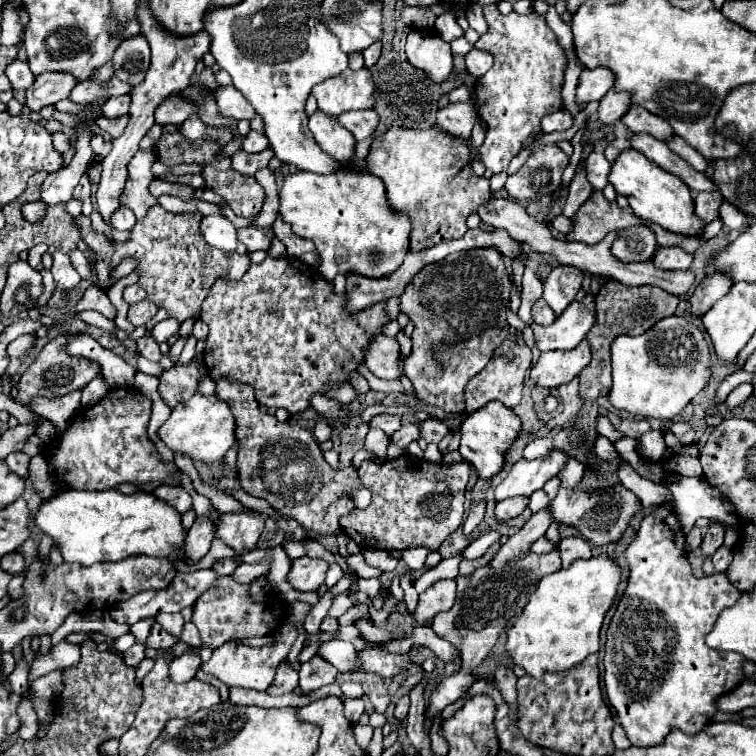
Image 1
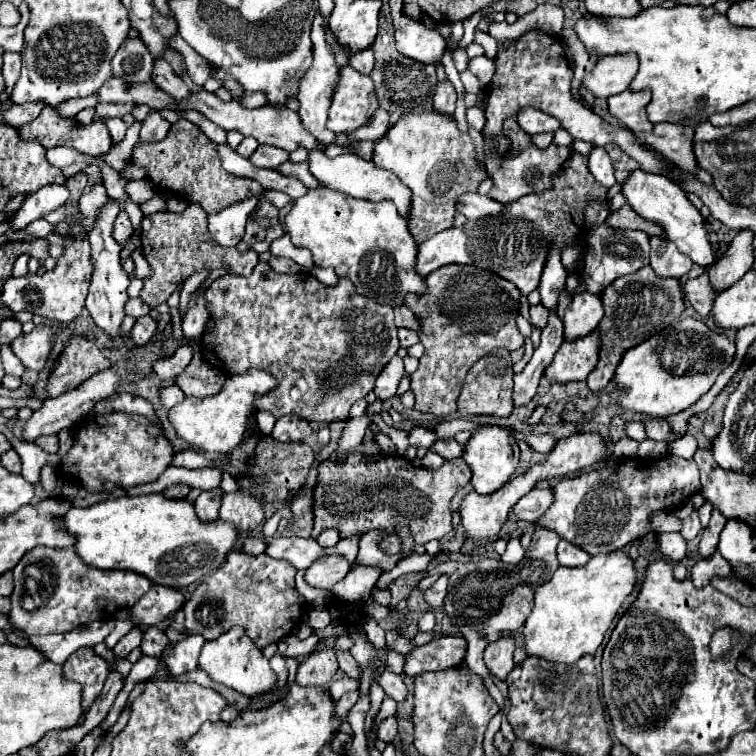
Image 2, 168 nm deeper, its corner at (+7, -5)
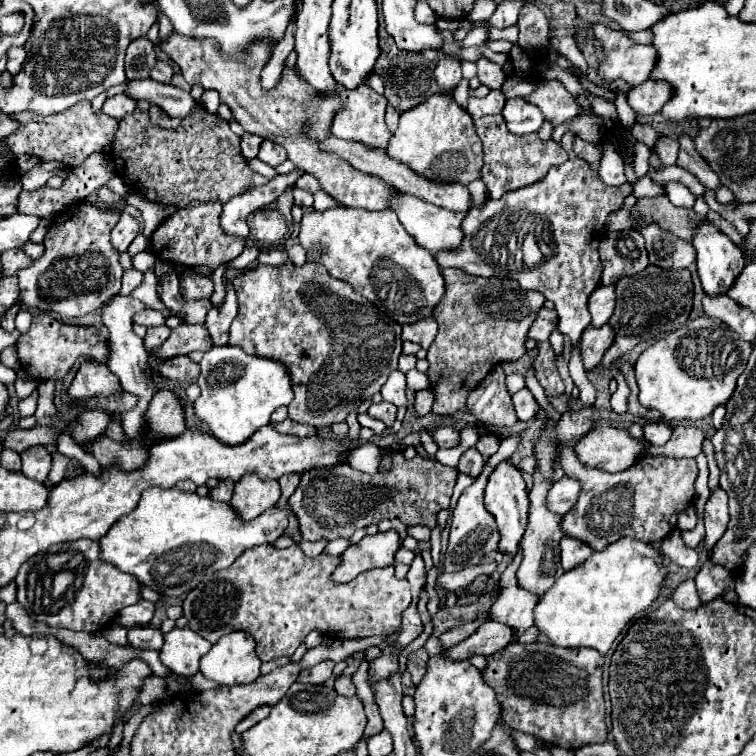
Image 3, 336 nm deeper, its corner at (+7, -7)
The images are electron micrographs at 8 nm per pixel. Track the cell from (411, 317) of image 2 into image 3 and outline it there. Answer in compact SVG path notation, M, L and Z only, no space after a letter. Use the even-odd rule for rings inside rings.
M426 316L418 322L412 322L412 324L404 324L402 326L402 340L410 340L410 342L416 342L420 344L424 350L430 348L434 336L438 332L438 324L434 320L434 316Z

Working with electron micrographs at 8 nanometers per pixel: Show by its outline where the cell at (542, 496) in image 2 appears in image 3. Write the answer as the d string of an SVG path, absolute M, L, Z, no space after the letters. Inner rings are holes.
M560 478L552 484L552 488L548 490L548 496L546 496L546 506L550 512L554 514L564 514L568 512L576 500L578 500L578 494L580 494L580 486L576 484L576 480L572 478Z

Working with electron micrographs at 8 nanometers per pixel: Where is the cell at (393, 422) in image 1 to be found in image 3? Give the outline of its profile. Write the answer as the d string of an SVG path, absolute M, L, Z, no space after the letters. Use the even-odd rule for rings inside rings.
M380 402L380 404L372 404L368 408L368 414L372 418L378 418L386 424L386 428L392 428L394 420L396 420L396 406L390 404L390 402Z

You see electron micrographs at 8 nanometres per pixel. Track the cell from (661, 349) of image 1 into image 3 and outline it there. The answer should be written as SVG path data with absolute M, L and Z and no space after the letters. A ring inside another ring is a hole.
M708 316L686 322L676 332L646 348L636 364L636 382L640 388L638 400L644 408L658 410L664 420L700 420L712 414L718 404L726 404L734 392L736 378L746 368L752 344L740 340L720 320Z

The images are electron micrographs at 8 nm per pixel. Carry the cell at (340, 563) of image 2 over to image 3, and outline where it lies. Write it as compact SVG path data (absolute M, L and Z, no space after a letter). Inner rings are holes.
M396 530L364 536L358 544L346 548L346 552L340 556L340 564L334 568L330 578L334 582L350 582L362 572L390 566L394 562L398 542L400 538Z

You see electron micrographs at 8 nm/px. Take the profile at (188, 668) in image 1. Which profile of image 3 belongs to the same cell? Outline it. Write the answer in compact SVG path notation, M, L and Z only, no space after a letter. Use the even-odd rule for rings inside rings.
M174 628L172 632L164 634L164 646L160 650L162 664L182 676L192 676L198 672L200 656L204 656L212 644L204 640L190 628Z

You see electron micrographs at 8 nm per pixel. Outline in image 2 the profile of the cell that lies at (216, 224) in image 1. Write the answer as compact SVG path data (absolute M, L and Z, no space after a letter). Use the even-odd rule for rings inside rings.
M252 196L252 198L240 200L224 210L220 210L218 214L208 216L208 228L210 228L214 242L218 242L220 246L226 246L226 248L236 246L244 236L244 226L246 226L250 212L256 208L258 202L260 202L260 198Z

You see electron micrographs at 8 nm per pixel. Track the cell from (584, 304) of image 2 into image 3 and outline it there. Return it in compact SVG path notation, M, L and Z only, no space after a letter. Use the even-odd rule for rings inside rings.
M598 286L588 298L588 312L592 316L592 326L600 328L608 322L614 312L614 286Z

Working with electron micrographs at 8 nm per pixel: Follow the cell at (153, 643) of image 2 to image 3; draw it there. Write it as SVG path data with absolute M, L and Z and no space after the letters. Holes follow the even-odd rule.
M140 626L140 628L130 628L128 630L128 644L134 648L150 648L150 650L160 650L164 644L164 636L158 628L154 626Z

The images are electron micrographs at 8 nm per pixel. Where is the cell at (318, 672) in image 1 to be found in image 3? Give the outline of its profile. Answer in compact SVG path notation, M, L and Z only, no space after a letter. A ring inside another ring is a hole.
M324 660L324 662L316 664L314 668L308 668L308 670L300 672L298 682L304 682L304 684L324 684L332 676L332 670L334 670L334 662L332 660Z

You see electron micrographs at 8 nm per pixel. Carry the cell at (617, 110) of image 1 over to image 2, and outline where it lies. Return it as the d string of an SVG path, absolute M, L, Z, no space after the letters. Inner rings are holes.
M624 90L616 96L608 98L608 110L614 118L618 118L618 122L622 126L628 126L628 130L632 132L648 132L652 128L652 122L646 116L646 106L650 102L648 90Z

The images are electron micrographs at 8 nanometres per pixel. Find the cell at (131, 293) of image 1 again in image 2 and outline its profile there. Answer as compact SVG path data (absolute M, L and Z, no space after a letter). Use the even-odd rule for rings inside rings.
M130 298L126 302L126 314L128 316L134 316L134 318L140 318L140 316L146 316L150 312L150 308L146 306L146 302L142 298Z

